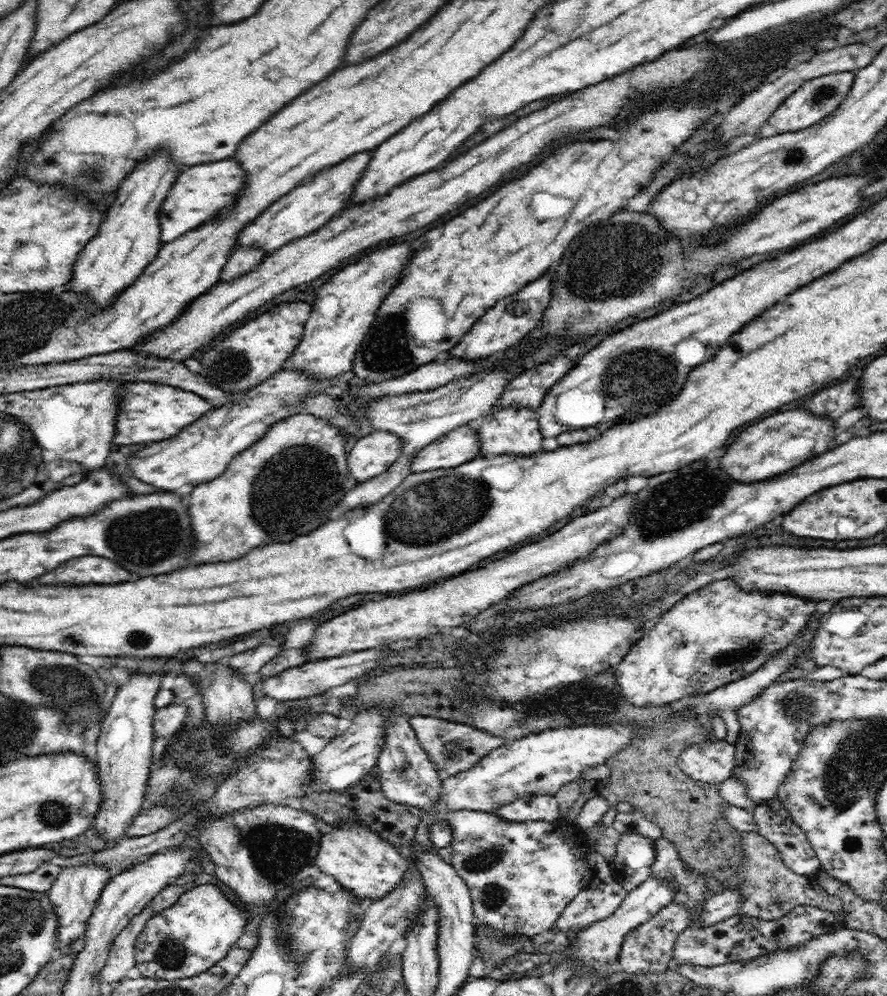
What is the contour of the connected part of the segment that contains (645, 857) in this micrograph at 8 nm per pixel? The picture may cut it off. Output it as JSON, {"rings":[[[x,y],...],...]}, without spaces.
{"rings":[[[638,833],[620,835],[610,870],[616,882],[629,893],[651,877],[657,858],[656,843]]]}

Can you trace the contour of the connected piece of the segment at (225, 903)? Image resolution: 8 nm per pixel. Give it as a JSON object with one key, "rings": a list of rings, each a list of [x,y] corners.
{"rings":[[[201,884],[180,895],[166,910],[148,919],[134,946],[134,966],[143,977],[178,980],[206,972],[236,945],[247,926],[247,915],[217,885]]]}

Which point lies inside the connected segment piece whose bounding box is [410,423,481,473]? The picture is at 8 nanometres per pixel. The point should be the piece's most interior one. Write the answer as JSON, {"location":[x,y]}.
{"location":[454,448]}

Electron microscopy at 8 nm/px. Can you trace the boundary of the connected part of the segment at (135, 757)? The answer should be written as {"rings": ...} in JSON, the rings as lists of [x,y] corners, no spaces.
{"rings":[[[132,674],[128,684],[120,685],[112,706],[104,720],[104,730],[98,738],[98,768],[104,790],[104,802],[96,814],[97,835],[104,840],[118,842],[125,838],[126,828],[138,810],[146,794],[146,780],[152,766],[152,716],[154,698],[160,690],[162,674]]]}

